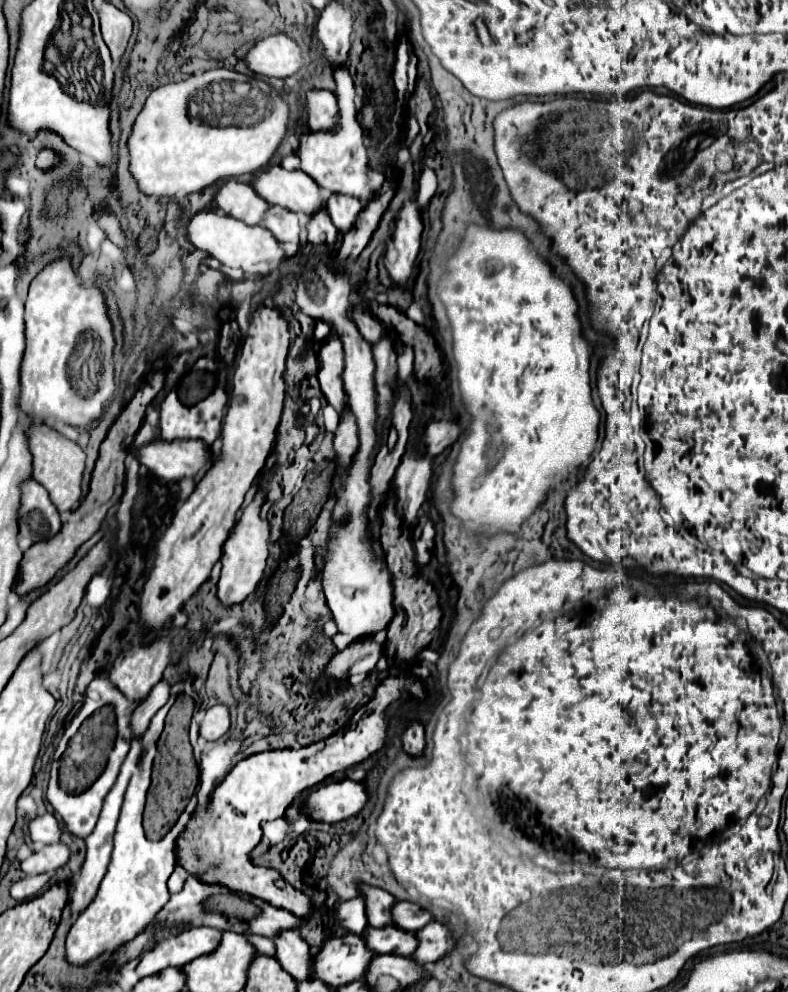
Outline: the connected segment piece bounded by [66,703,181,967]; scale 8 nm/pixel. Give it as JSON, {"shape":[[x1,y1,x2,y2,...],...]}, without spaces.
{"shape":[[166,703,152,717,148,731,142,735,144,753,140,755,140,763,136,765,124,797,124,807,114,835,112,861,100,883,96,899,88,905,84,913,78,915,66,937,66,961,70,965,86,967,90,961,104,953,116,953,124,943,132,941,138,933,142,933,170,899,166,881,174,871,174,851,170,851,172,847,169,847,168,838,177,837,177,824,181,824,181,815,174,827,157,843,148,843,148,839,144,839,144,829,140,827,140,815,144,813,144,795,148,791,148,779,152,779,152,755,156,753,156,739,160,737,160,731,164,727,164,715,168,713,168,707,170,705]]}

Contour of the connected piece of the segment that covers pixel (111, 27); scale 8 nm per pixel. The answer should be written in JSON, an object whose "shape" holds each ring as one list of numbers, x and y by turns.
{"shape":[[106,1,102,3,98,15,100,15,100,29,102,29,104,43,108,45,114,63,120,63,120,57,132,33,132,19,128,17,128,13,116,9,114,5]]}

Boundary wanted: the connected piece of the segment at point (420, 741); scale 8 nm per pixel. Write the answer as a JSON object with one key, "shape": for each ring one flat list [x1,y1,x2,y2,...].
{"shape":[[418,721,406,725,402,733,402,747,410,755,420,755,424,749,424,727]]}

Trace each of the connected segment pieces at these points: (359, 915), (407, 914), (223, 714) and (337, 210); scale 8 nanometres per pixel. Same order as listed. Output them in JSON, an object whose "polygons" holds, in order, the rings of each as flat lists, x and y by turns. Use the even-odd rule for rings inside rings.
{"polygons":[[[356,897,350,901,344,901,338,905,334,911,336,923,346,929,352,935,362,935,364,925,366,925,366,913,364,913,364,899]],[[396,901,396,907,392,907,392,921,396,927,414,933,420,927,424,927,426,923,430,923,432,915,414,903]],[[214,705,206,709,206,715,200,725,200,737,206,741,220,739,230,729,230,713,226,705]],[[330,195,328,201,326,201,326,209,328,209,330,219,336,225,336,229,340,233,348,233,354,227,356,219,358,219,358,213,364,207,362,207,362,203,356,197,350,197,350,195]]]}

